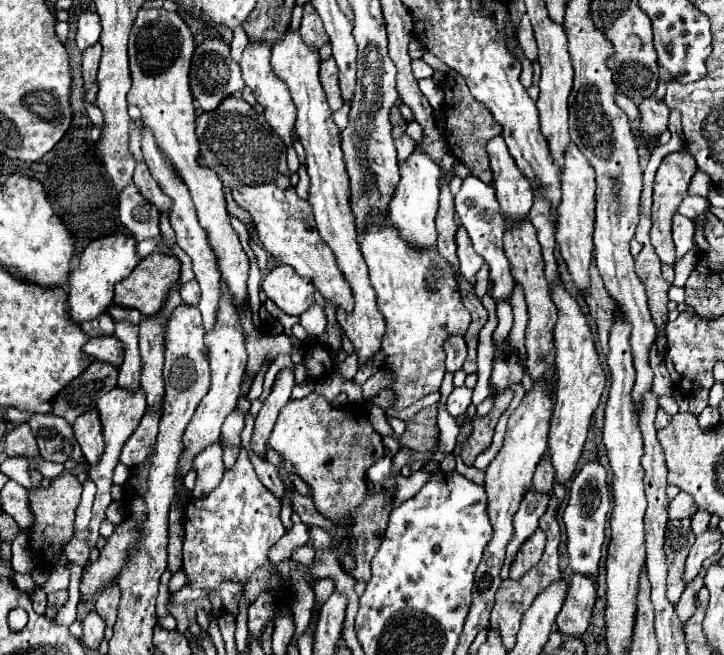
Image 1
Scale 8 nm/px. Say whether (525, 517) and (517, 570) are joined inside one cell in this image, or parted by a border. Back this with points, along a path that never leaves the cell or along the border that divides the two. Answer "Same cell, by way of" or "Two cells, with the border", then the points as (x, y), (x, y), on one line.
Two cells, with the border (510, 578), (510, 568), (516, 554), (523, 546), (523, 543), (529, 537), (532, 537), (536, 528), (539, 528)

